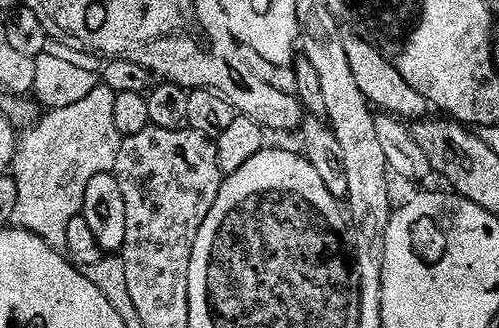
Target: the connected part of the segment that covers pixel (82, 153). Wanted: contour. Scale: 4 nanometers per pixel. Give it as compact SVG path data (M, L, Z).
M97 84L85 100L69 104L69 108L57 108L44 113L34 126L30 127L19 139L17 151L17 181L19 184L19 212L17 226L28 230L45 240L54 250L63 252L67 248L69 224L73 216L83 213L85 188L93 176L112 173L117 164L117 152L123 143L123 135L117 132L115 91Z

